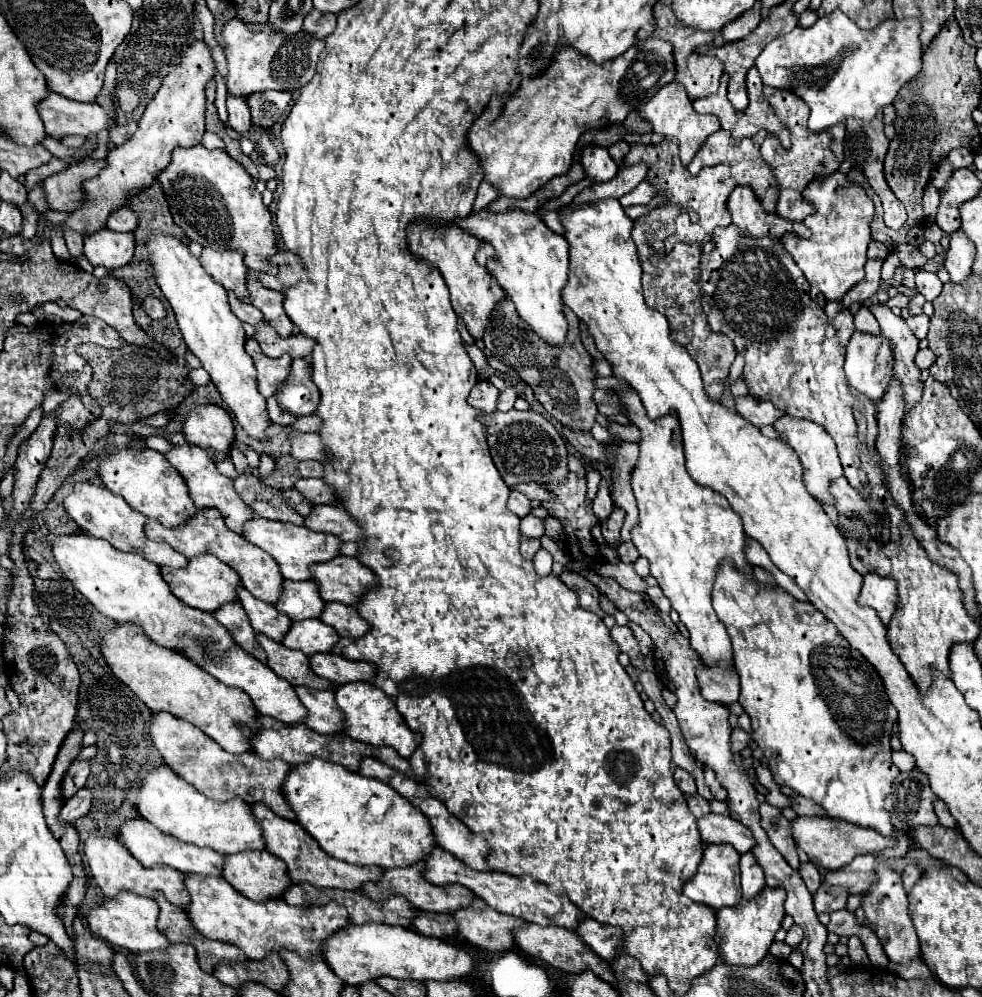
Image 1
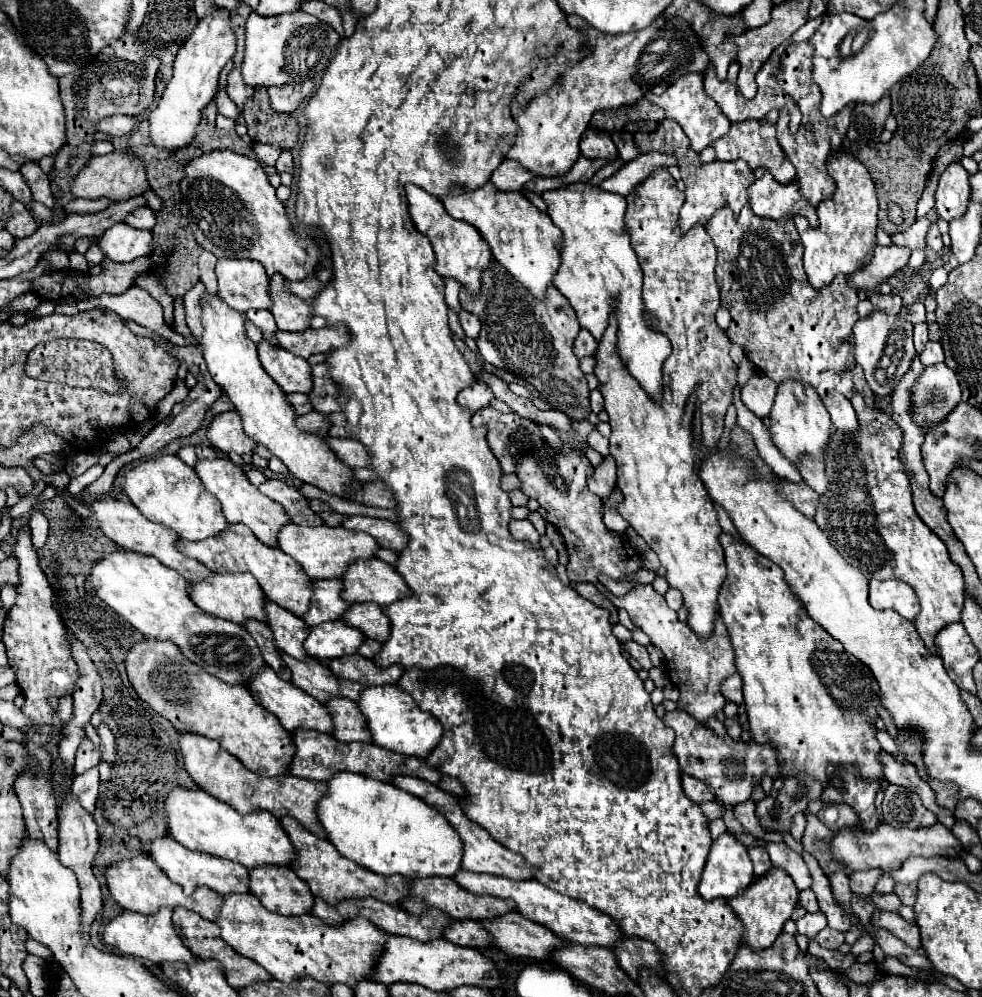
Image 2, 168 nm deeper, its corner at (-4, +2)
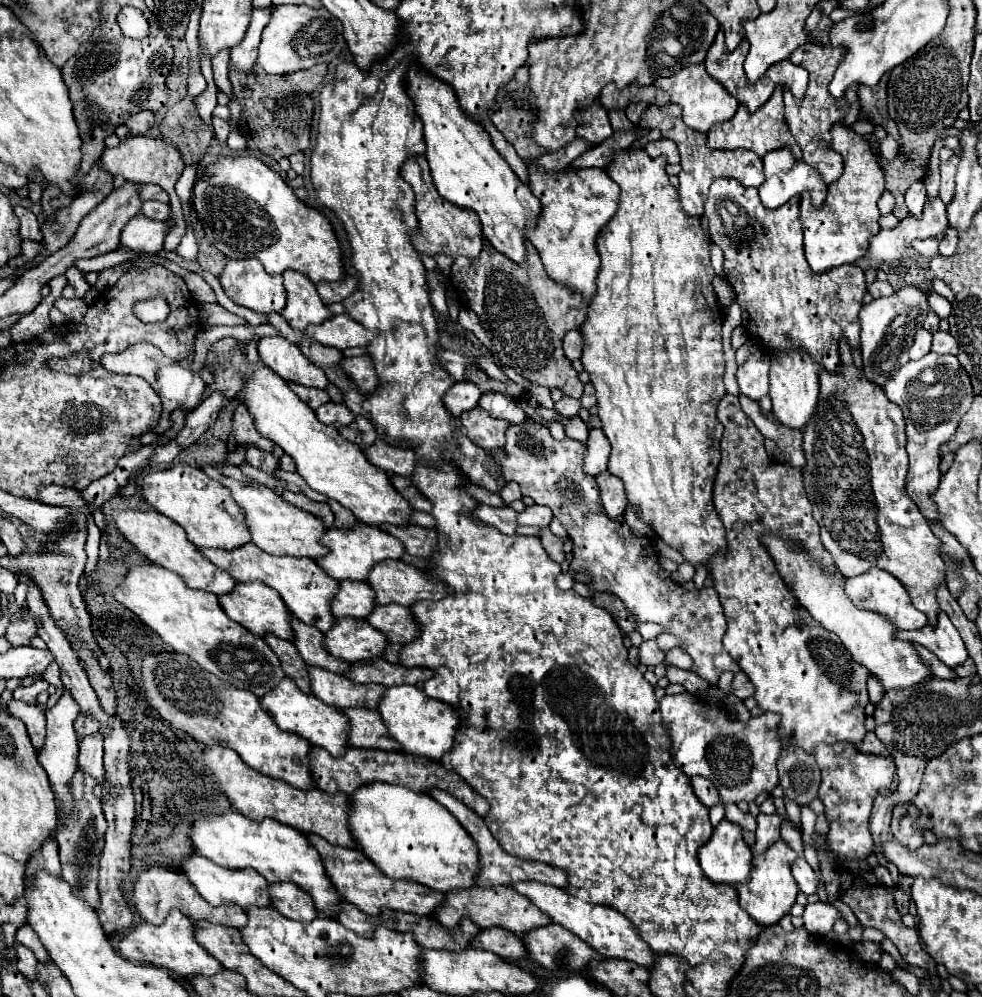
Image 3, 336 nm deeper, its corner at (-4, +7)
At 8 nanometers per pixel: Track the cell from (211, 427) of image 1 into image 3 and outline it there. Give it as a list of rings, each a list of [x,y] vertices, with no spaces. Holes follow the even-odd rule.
[[[244,403],[236,407],[232,421],[234,421],[232,433],[234,433],[238,445],[258,445],[258,449],[262,449],[262,451],[272,451],[274,449],[274,441],[270,441],[268,437],[262,437],[256,431],[254,419],[250,417],[250,411]]]

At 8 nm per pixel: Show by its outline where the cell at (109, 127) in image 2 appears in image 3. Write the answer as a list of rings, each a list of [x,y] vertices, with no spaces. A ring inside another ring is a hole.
[[[142,111],[134,117],[130,117],[130,121],[126,121],[128,129],[132,135],[138,135],[138,133],[148,133],[156,123],[156,113],[154,111]]]

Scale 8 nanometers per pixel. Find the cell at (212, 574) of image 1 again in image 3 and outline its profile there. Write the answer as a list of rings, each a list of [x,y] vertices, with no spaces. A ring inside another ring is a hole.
[[[238,583],[236,585],[236,591],[234,593],[228,593],[226,597],[220,597],[218,599],[224,613],[234,619],[236,623],[240,623],[242,627],[246,627],[250,633],[254,633],[256,637],[264,637],[268,633],[280,637],[280,639],[286,639],[286,641],[292,641],[294,639],[294,631],[292,631],[292,625],[290,625],[290,611],[288,607],[284,605],[282,597],[266,587],[266,585],[260,585],[260,583]]]

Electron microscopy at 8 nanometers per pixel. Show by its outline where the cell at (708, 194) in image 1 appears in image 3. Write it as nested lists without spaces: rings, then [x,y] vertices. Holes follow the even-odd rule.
[[[670,103],[666,107],[658,107],[656,117],[652,117],[652,121],[648,125],[658,127],[662,131],[664,139],[672,139],[678,145],[680,165],[682,165],[682,171],[678,173],[678,179],[680,179],[678,193],[680,193],[680,203],[682,203],[682,207],[688,215],[694,215],[694,217],[702,215],[702,211],[704,211],[702,205],[708,197],[708,187],[712,185],[712,181],[716,177],[734,177],[744,187],[760,187],[762,185],[764,165],[762,165],[762,159],[758,155],[754,155],[752,151],[746,151],[746,149],[734,149],[734,151],[710,149],[706,145],[706,135],[704,133],[698,133],[696,129],[690,129],[690,127],[684,125],[678,105]]]

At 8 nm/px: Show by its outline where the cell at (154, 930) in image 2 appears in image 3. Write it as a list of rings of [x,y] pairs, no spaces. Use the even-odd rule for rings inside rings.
[[[170,911],[166,917],[166,923],[162,925],[150,925],[142,921],[138,927],[130,929],[124,939],[118,943],[122,957],[126,957],[132,963],[142,965],[156,965],[174,971],[180,977],[196,977],[196,975],[216,975],[224,967],[196,941],[194,937],[194,923],[186,919],[180,911]]]

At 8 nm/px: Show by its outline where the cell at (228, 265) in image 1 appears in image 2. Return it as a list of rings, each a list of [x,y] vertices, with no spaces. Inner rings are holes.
[[[218,258],[216,262],[218,294],[242,314],[250,308],[270,308],[272,300],[268,296],[268,276],[264,266],[256,260],[240,258]]]

